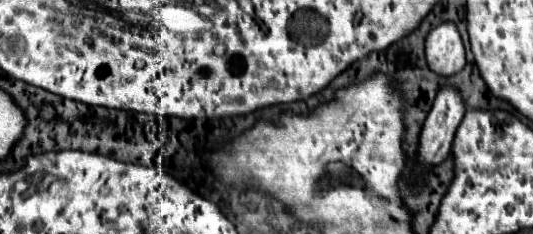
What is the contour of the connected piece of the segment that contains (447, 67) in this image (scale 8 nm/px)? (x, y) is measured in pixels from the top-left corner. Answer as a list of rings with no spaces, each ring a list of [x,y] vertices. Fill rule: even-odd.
[[[443,21],[429,31],[425,41],[425,53],[429,67],[439,75],[453,75],[465,65],[465,47],[457,25]]]

